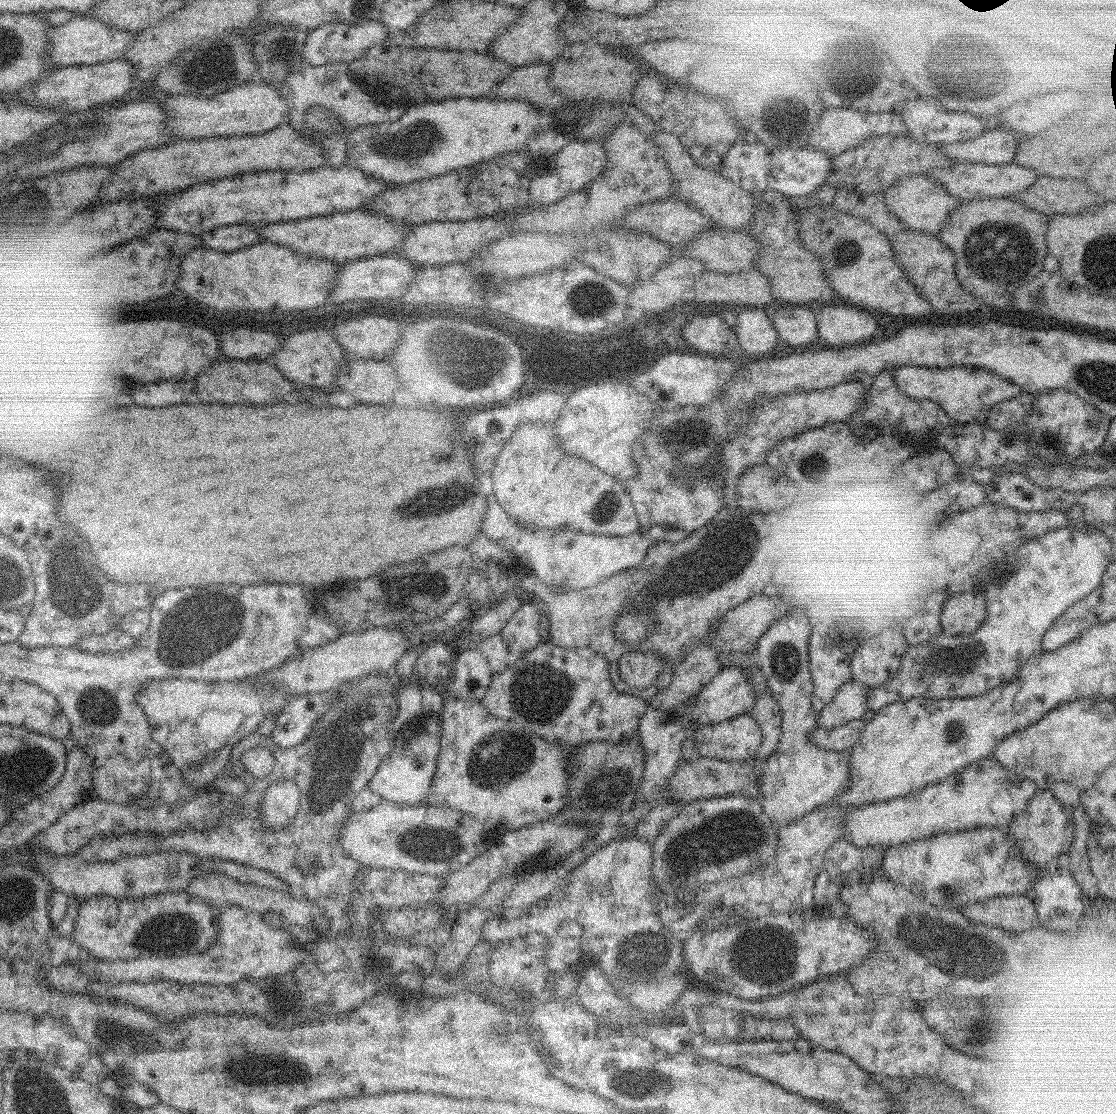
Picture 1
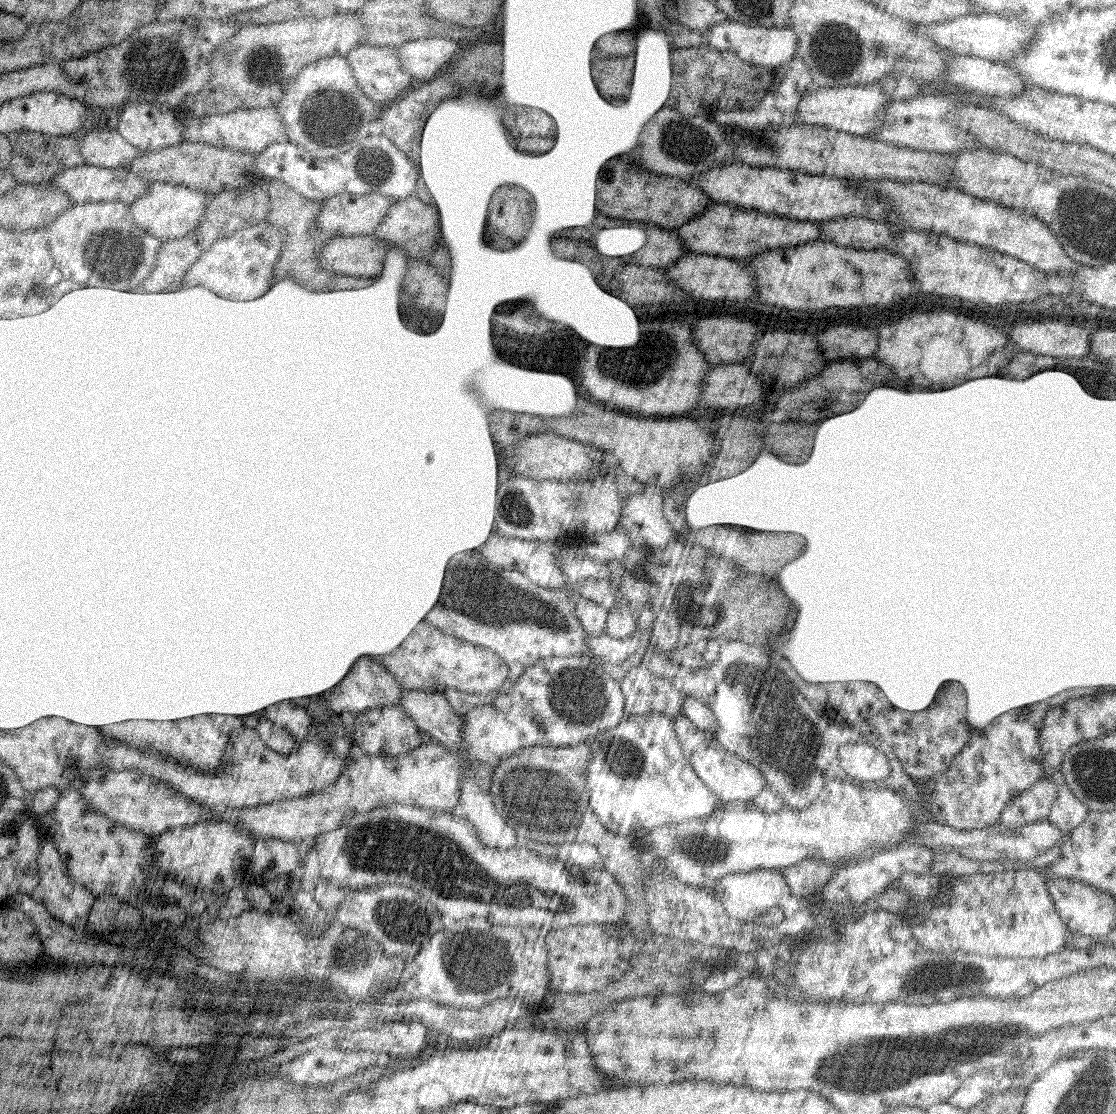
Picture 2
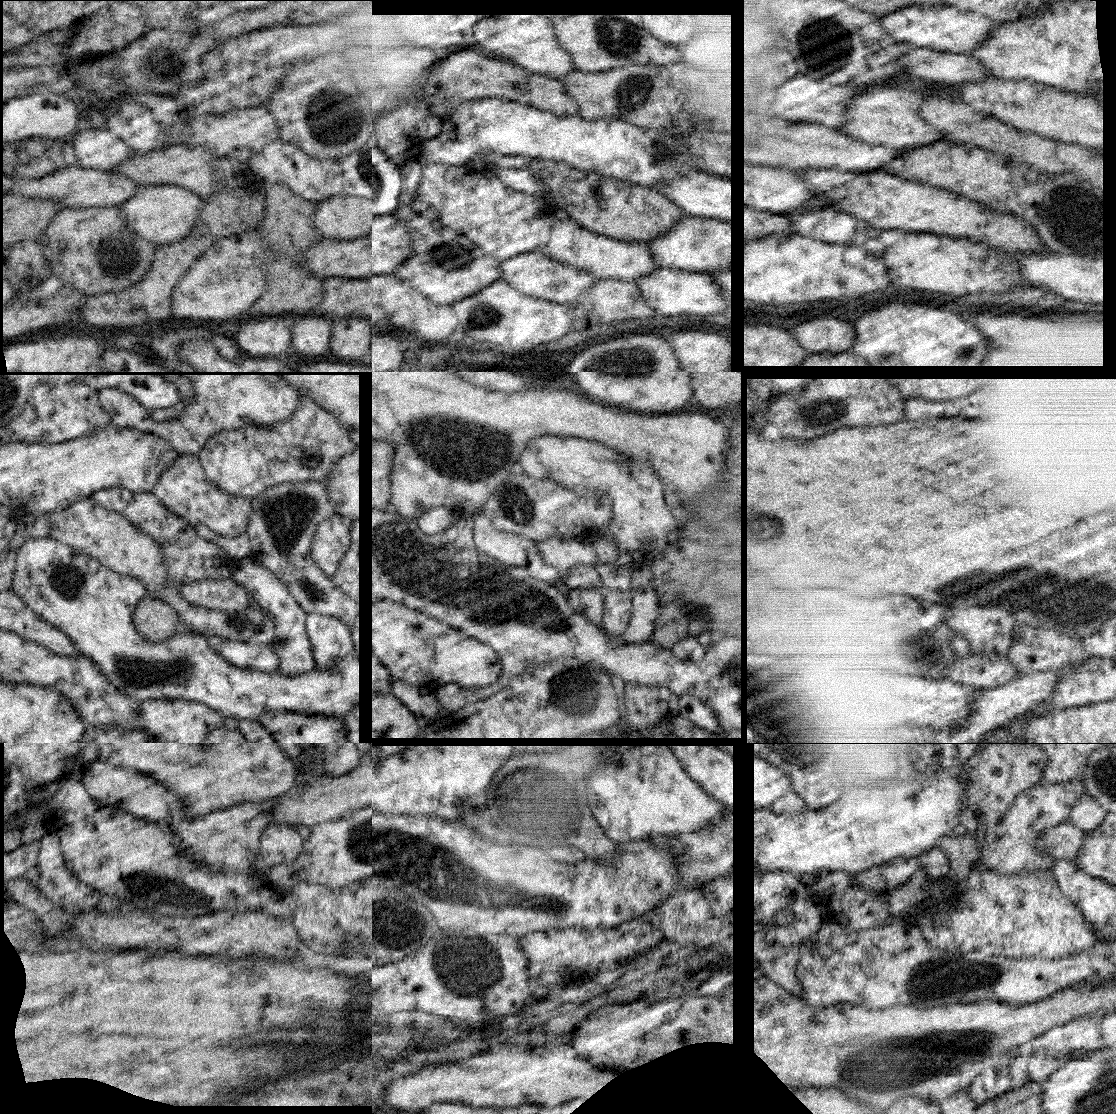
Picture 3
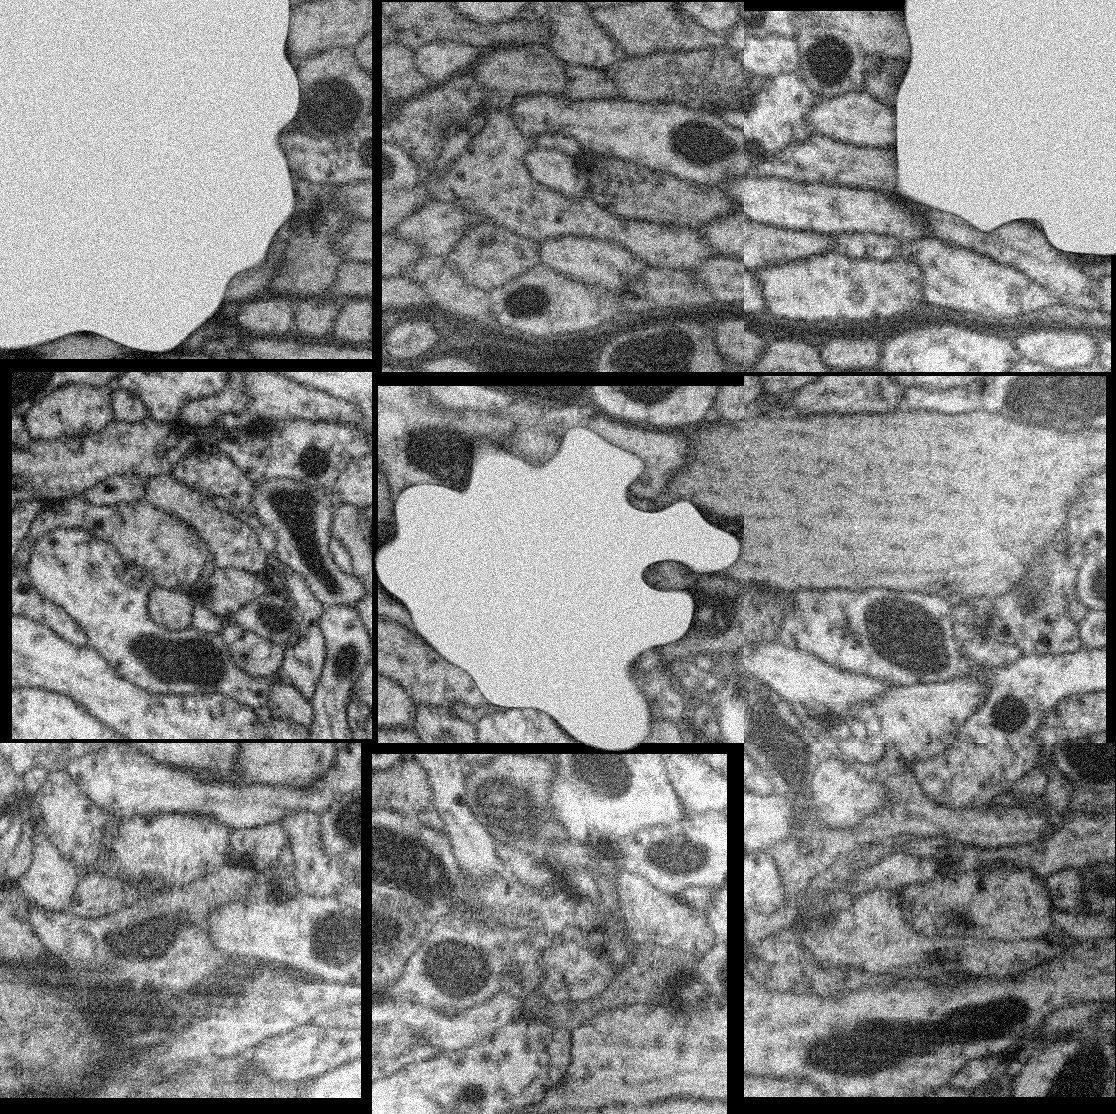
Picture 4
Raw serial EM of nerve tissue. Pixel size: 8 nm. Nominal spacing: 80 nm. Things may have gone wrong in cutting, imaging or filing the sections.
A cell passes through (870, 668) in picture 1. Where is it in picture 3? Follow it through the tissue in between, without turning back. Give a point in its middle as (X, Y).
(261, 657)

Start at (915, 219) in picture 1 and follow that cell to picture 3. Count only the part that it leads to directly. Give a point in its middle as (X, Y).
(162, 214)

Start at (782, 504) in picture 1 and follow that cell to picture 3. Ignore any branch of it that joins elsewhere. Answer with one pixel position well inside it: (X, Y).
(353, 485)

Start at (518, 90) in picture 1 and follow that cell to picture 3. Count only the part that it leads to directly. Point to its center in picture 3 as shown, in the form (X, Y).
(544, 93)

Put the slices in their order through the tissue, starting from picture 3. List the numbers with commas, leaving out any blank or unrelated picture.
3, 2, 4, 1

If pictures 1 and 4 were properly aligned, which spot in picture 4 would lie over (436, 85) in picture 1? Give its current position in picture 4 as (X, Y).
(689, 87)

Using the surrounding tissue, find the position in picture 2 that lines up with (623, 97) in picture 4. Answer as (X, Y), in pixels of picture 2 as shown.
(613, 95)

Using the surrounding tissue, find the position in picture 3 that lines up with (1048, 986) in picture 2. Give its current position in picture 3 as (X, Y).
(1058, 987)

